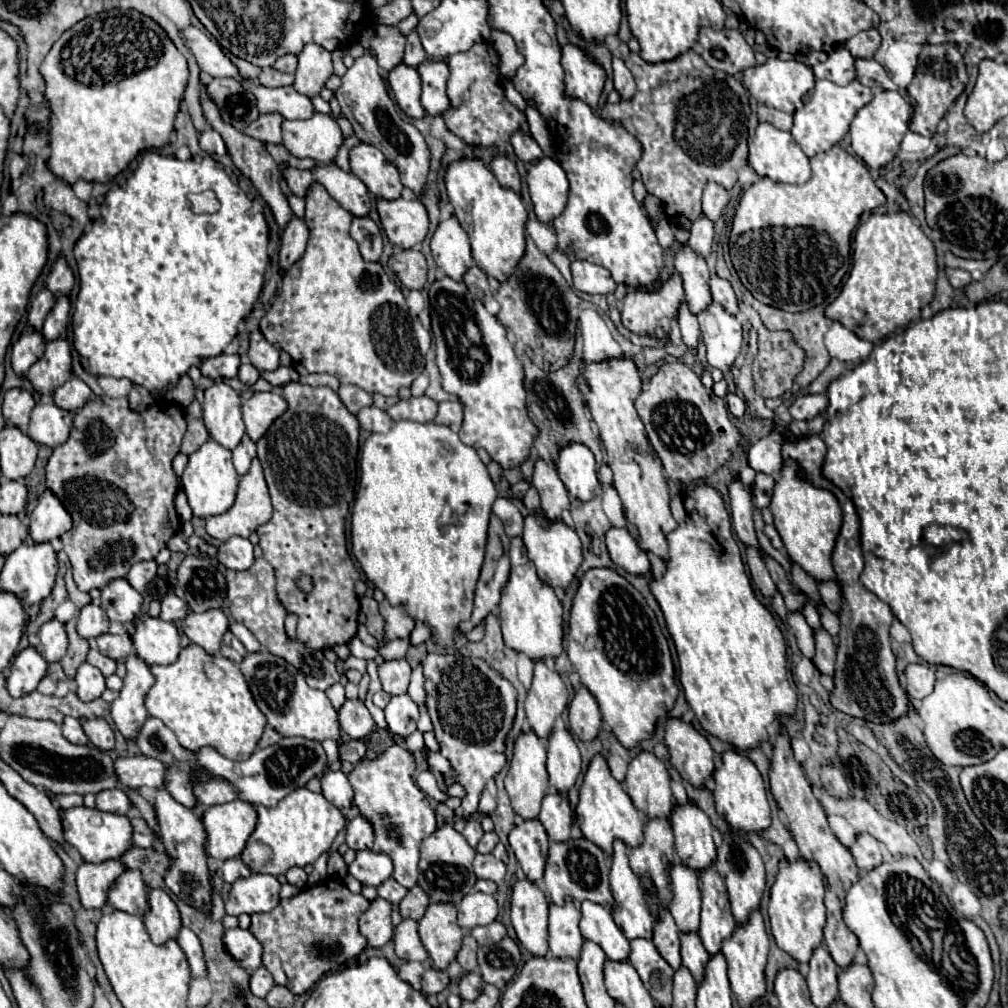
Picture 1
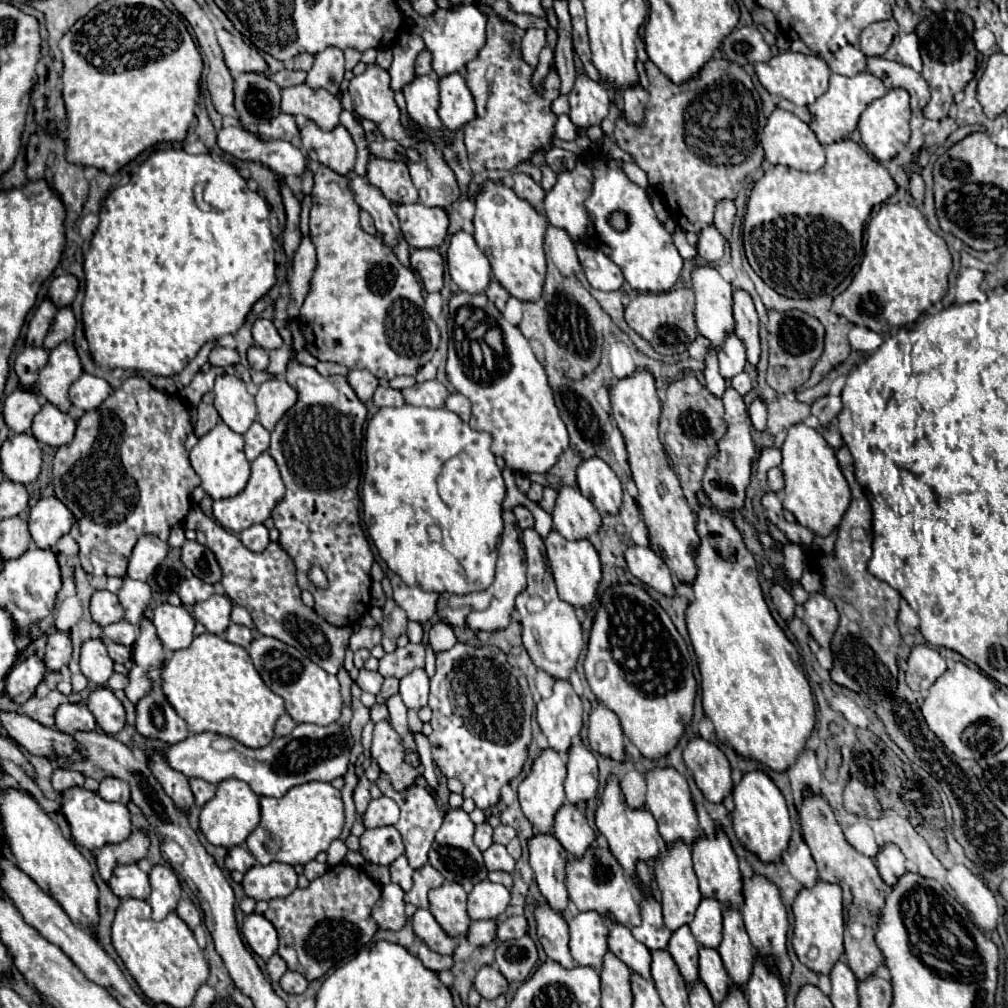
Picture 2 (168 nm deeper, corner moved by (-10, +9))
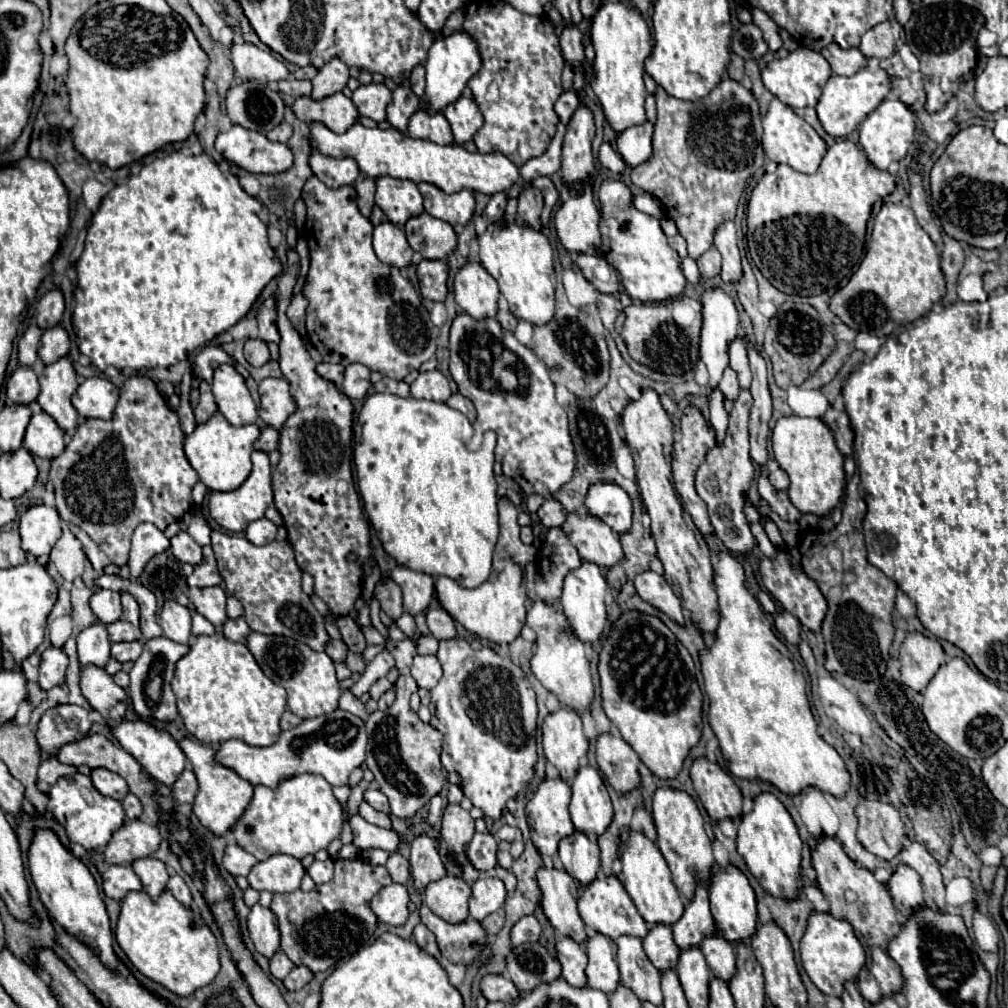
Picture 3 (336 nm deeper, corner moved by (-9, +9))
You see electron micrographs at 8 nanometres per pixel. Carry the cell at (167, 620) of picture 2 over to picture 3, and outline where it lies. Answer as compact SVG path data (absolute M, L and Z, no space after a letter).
M165 601L161 609L161 629L163 635L177 641L189 643L191 639L191 613L177 601Z

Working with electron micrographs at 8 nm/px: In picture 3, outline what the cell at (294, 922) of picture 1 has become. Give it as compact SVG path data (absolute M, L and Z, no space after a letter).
M337 859L335 877L329 883L317 885L311 891L293 891L285 895L273 895L271 911L279 919L281 949L295 965L307 965L313 973L327 971L339 961L355 955L375 933L377 915L371 911L371 897L385 885L391 877L385 867L371 865L361 859Z

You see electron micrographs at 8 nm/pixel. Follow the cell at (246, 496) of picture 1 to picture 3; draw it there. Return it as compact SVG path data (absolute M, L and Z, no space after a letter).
M255 449L251 453L253 469L245 483L233 491L211 491L209 495L209 515L229 533L243 533L251 521L257 521L265 515L265 509L273 503L273 489L271 489L271 465L267 453Z

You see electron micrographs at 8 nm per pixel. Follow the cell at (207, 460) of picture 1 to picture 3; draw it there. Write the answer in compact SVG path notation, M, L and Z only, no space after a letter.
M219 411L205 423L199 423L195 431L185 441L185 453L191 463L191 467L197 471L199 479L211 489L211 491L231 491L237 489L251 473L251 451L253 443L259 439L259 427L257 425L231 425Z

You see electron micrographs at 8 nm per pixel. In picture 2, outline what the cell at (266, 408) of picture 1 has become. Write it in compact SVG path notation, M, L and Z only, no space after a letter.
M274 377L260 385L256 393L256 407L258 407L258 421L264 429L272 431L278 419L296 403L296 391L288 385L286 379Z

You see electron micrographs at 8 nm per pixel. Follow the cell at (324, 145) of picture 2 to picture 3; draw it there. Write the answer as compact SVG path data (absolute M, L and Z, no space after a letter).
M319 151L311 153L309 165L313 173L327 185L327 187L343 187L343 185L355 185L359 179L359 167L353 159L333 159L325 157Z

